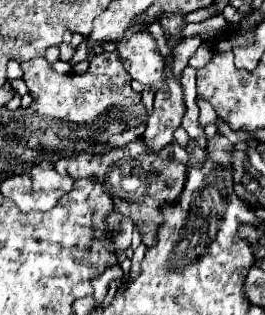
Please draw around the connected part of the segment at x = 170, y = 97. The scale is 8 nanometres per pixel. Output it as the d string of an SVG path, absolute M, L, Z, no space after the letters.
M166 67L168 77L168 93L156 93L154 97L154 113L148 119L148 127L144 131L144 141L148 149L160 151L168 143L172 143L172 133L180 127L180 121L186 113L182 85L174 81L172 67Z

